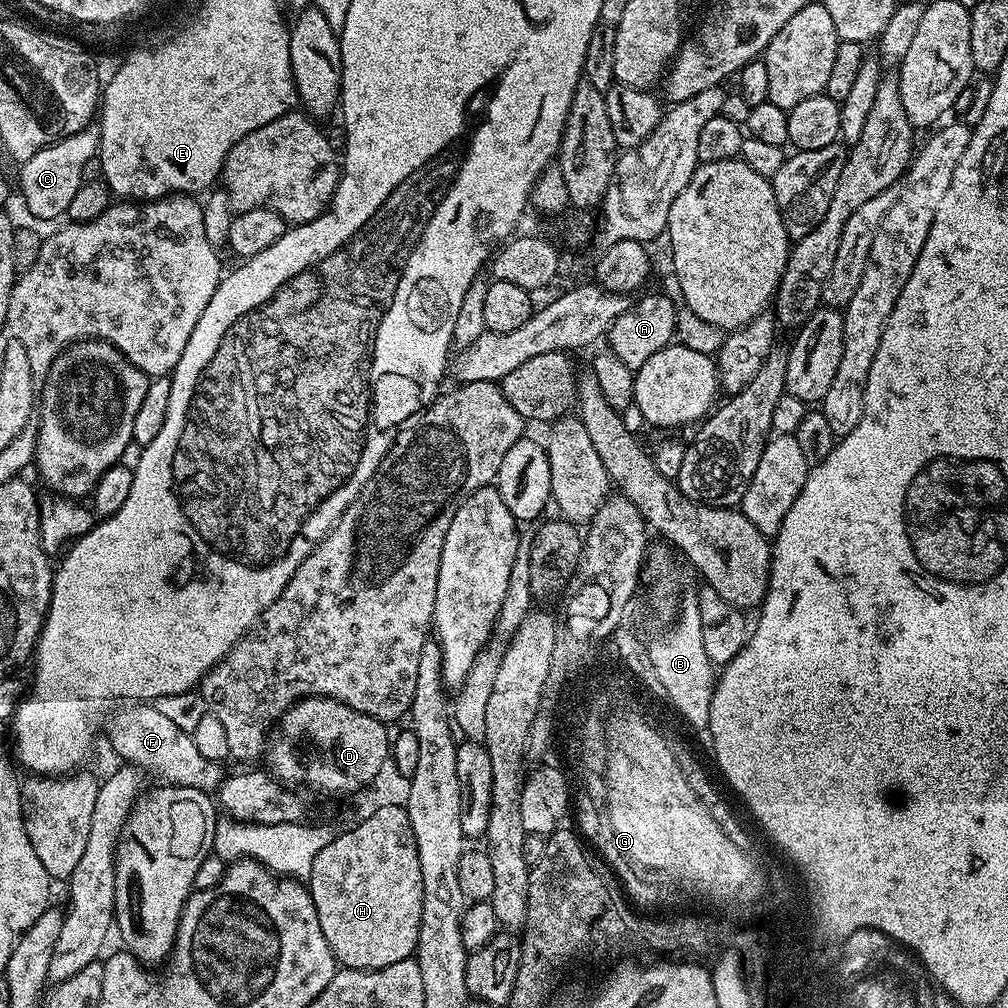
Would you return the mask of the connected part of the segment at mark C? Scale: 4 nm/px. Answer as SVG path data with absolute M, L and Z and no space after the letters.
M99 127L83 128L78 134L64 136L54 144L48 144L34 154L34 158L23 161L20 168L20 192L24 195L24 204L32 216L40 220L56 220L63 217L67 207L73 201L74 194L82 185L82 166L100 151Z

